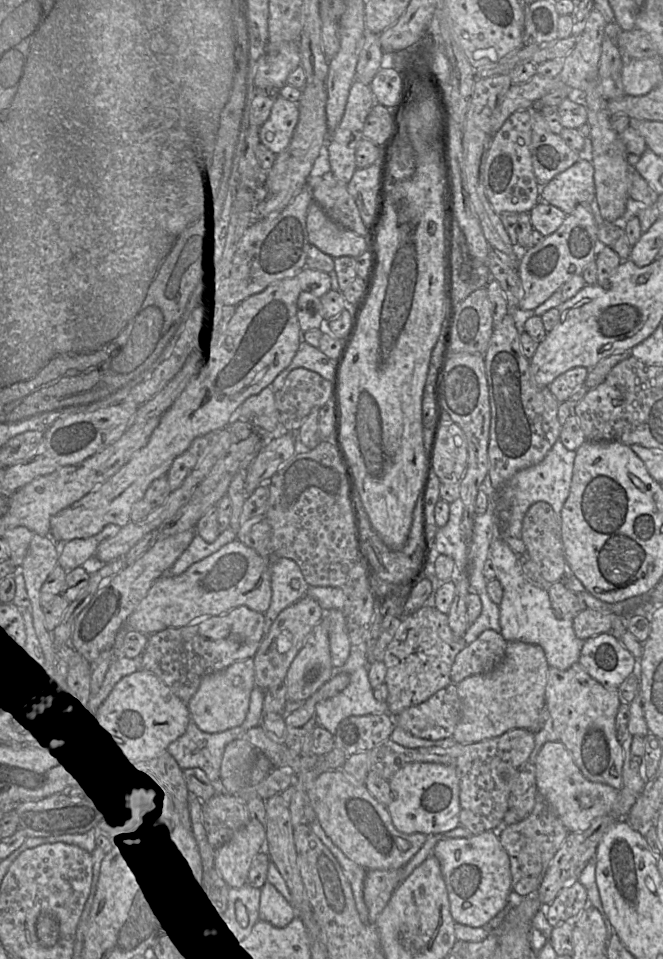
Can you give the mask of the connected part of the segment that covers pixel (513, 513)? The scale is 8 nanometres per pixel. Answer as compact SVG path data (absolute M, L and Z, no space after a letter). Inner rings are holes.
M558 439L541 462L516 473L496 495L500 537L516 555L526 556L521 529L524 516L533 504L544 502L550 505L559 525L561 511L570 492L575 456L576 452L568 450Z

